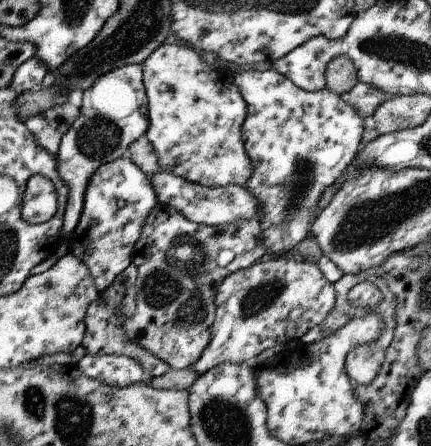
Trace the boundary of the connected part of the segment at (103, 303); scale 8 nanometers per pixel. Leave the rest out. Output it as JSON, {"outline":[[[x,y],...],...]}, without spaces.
{"outline":[[[130,263],[121,272],[104,292],[99,292],[96,300],[90,303],[87,308],[85,316],[85,335],[82,339],[81,345],[84,346],[86,352],[91,357],[93,356],[106,356],[106,355],[124,355],[135,360],[144,371],[149,372],[152,377],[162,376],[165,372],[168,372],[171,368],[169,364],[166,364],[163,360],[160,360],[157,356],[154,356],[150,351],[138,346],[135,342],[125,338],[125,332],[122,328],[122,322],[118,318],[116,309],[122,309],[122,315],[132,317],[137,310],[137,265]]]}

